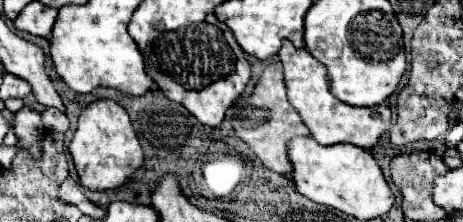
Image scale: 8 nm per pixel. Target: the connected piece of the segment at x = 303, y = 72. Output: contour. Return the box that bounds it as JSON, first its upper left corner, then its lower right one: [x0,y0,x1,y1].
[278,41,390,151]

